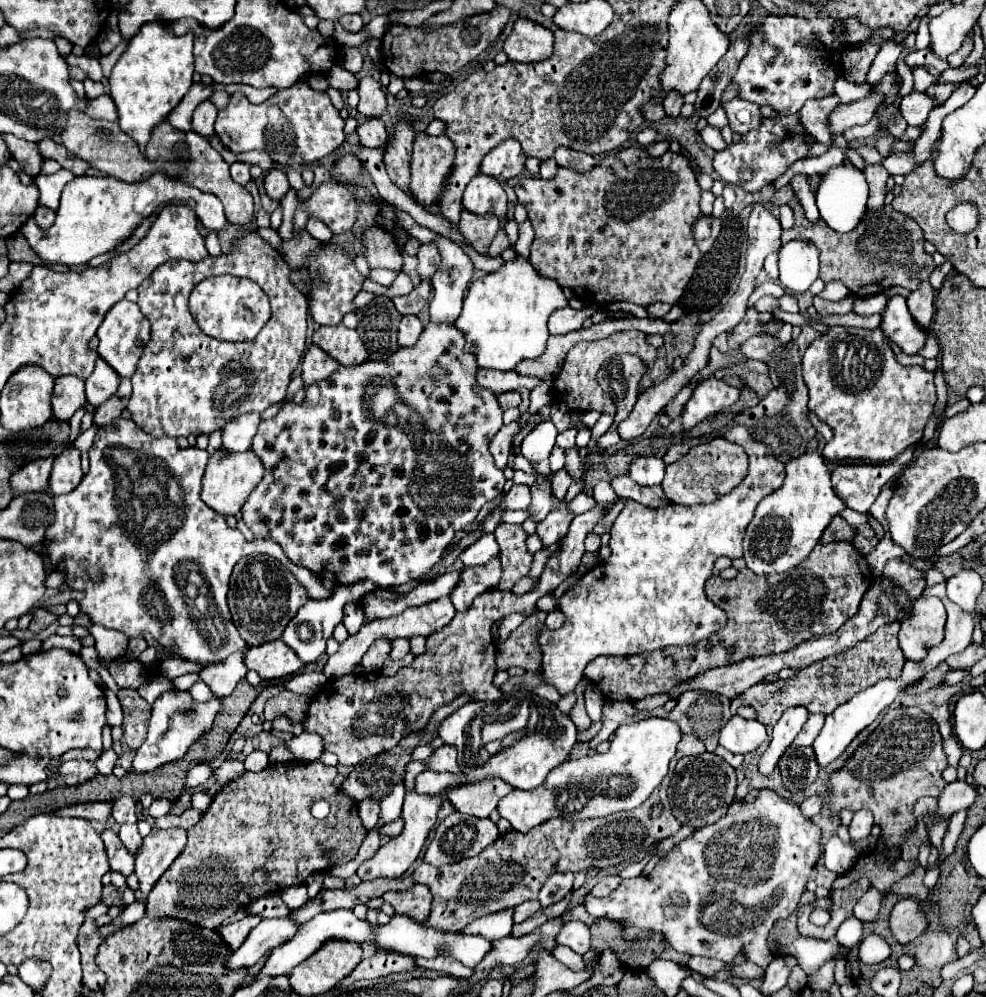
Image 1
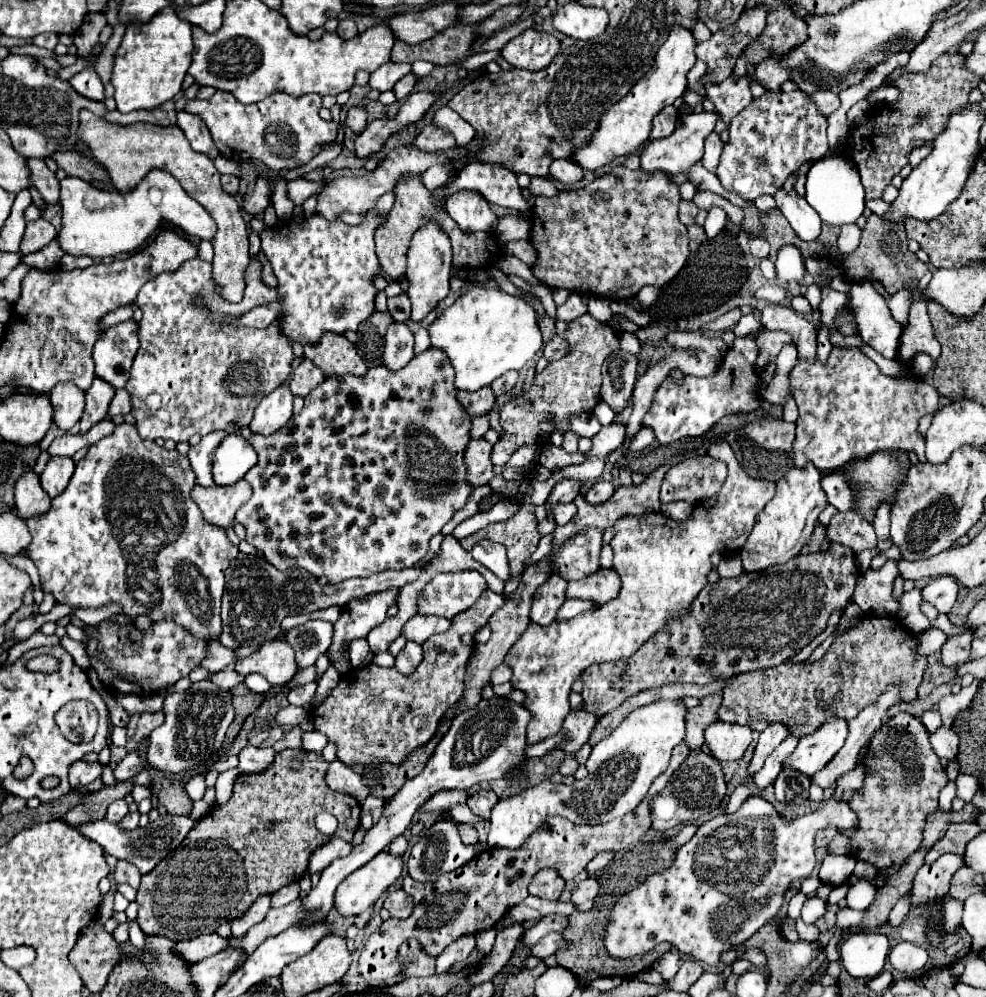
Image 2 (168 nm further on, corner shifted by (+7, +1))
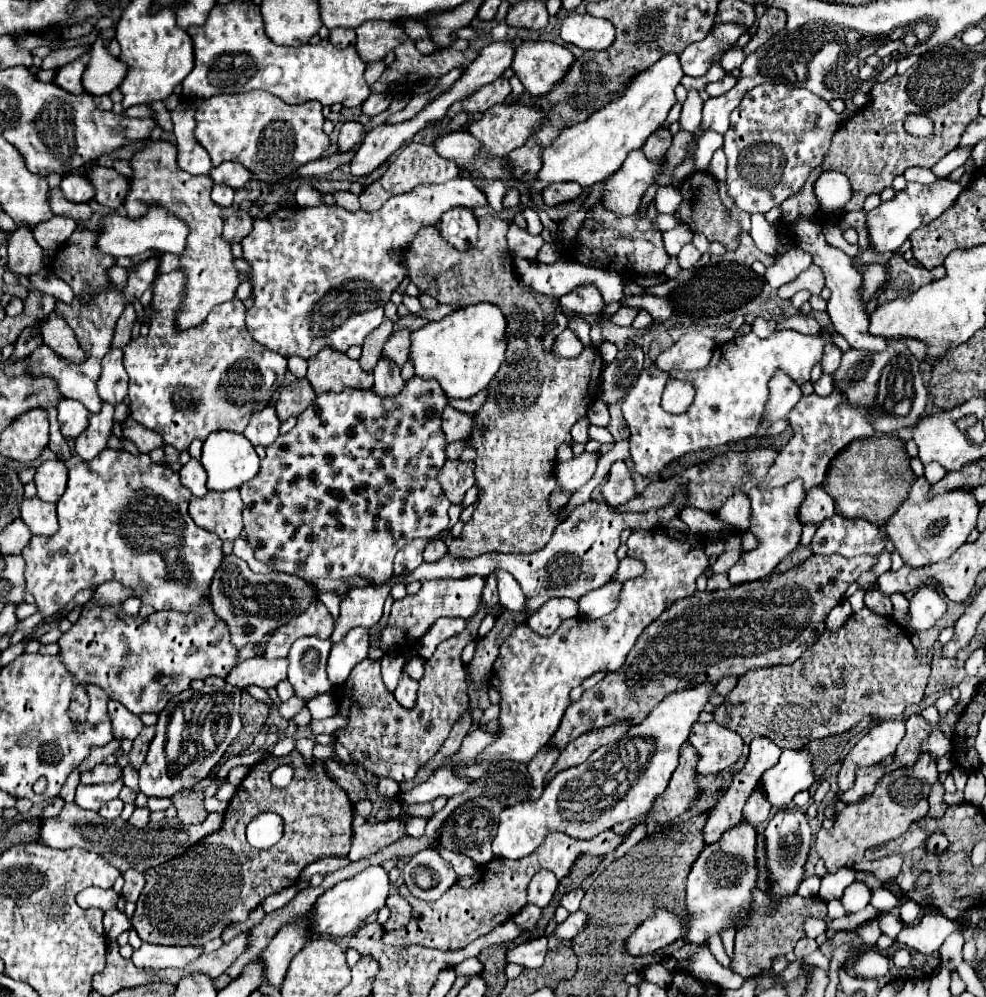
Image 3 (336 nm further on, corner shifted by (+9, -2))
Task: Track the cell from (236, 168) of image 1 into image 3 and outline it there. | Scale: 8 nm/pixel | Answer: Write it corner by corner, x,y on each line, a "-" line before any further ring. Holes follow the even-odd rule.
215,185
211,191
211,199
213,203
219,203
219,207
229,207
233,203
233,189
225,187
225,185

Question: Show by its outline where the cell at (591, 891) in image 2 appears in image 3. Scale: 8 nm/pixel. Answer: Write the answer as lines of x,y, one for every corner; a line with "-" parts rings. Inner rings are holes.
573,889
573,891
569,891
569,893
563,895
563,899
559,901
559,905
563,905
569,913
575,913
575,911
579,911
579,903
581,903
583,895
585,893
581,889

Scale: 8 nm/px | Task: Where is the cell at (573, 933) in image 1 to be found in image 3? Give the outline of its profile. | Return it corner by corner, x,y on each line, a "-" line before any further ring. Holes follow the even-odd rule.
539,937
533,941
527,941
523,945
517,945
515,949
507,951
507,963
517,963
521,967
541,967
547,953
547,939

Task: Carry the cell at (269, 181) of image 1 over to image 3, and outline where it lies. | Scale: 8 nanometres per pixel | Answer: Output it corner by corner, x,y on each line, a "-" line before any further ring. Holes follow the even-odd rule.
237,209
237,215
229,215
229,217
225,219
225,231
223,231
223,235
225,235
225,239
229,239
231,243
239,243
245,235
249,235
251,227
253,227
251,215
249,215
247,211

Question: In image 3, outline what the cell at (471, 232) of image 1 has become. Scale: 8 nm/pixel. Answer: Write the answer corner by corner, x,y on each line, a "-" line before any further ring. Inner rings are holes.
487,219
487,221
483,221
483,227
485,227
485,223
487,223
489,227
491,227
491,225
497,225
497,245
487,241
487,239
493,239
493,237
489,237
489,235
493,235
493,233
485,229
485,237
481,237
481,241
479,241
473,249
469,249
469,251
457,251
457,249
453,249
453,247
441,237
441,233
437,231
437,227
423,227
423,229
417,233
417,237
415,237
413,245
409,247
409,251
405,253
405,267
407,267
409,279
419,287
421,293
427,293
427,295
435,297
435,299
437,299
439,303
443,303
443,305
451,305
453,309
463,309
463,307
467,307
467,305
477,305
477,303
483,303
483,301
485,301
485,303
493,303
493,305
497,305
497,307
501,307
501,305
511,305
511,307
507,307
507,315
505,315
505,319
507,319
505,339
509,339
509,351
505,353
505,363
501,363
501,371
497,371
497,375
493,377
493,383
489,383
489,387
487,387
487,401
485,401
485,405
473,415
473,431
469,433
469,443
467,443
469,447
473,447
473,449
477,451
477,457
475,457
475,487
479,489
479,497
477,497
479,501
477,501
477,507
475,507
475,511
473,511
471,521
465,523
465,527
463,527
463,531
461,531
461,537
457,537
457,539
449,545
449,555
453,555
453,557
477,557
477,555
483,555
483,553
489,553
489,551
499,551
499,553
533,553
533,551
539,551
539,549
543,549
543,547
547,545
547,541
551,539
555,527
559,525
561,513
565,511
565,507
561,507
561,509
551,509
551,507
549,507
549,493
555,489
555,475
553,475
555,453
557,453
557,447
559,447
559,445
571,443
571,427
573,427
573,423
575,423
577,419
581,419
581,417
587,413
589,403
593,403
593,401
599,397
599,379
601,379
601,355
599,355
597,349
585,346
580,356
576,359
565,359
565,357
561,359
561,357
551,355
551,353
547,353
547,351
543,349
545,319
543,319
541,307
539,307
539,303
535,301
535,297
531,295
531,291
529,291
527,287
519,287
521,281
517,281
517,275
515,275
515,269
513,269
513,259
511,259
511,253
509,253
509,249
507,249
507,237
505,237
505,235
507,235
507,223
501,221
501,219
497,219
497,221

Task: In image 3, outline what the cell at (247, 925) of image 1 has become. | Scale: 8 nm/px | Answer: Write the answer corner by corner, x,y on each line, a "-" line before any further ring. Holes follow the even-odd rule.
143,943
133,951
133,965
137,969
181,969
201,955
201,947
157,947

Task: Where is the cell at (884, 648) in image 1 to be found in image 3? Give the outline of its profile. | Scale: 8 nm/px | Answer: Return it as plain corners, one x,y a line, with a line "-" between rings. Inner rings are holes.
867,607
853,613
837,631
823,631
821,639
801,655
795,663
781,667
765,667
749,671
737,683
737,687
725,695
725,701
715,709
715,723
737,731
745,743
755,737
767,737
781,749
801,749
813,739
839,735
857,725
863,717
873,719
897,719
907,705
921,703
929,679
929,663
915,657
915,647
909,635
895,625
891,617
871,613

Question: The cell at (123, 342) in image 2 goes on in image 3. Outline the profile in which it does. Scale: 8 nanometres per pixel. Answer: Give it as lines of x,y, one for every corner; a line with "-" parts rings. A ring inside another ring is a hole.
111,349
105,355
97,389
105,403
117,405
127,399
127,375
125,375
125,367
123,367
121,349

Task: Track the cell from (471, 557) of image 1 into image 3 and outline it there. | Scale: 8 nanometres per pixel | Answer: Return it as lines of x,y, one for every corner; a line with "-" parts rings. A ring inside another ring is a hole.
495,571
499,579
499,603
503,609
509,609
513,613
527,613
525,607
525,595
519,587
519,583
509,575
507,571

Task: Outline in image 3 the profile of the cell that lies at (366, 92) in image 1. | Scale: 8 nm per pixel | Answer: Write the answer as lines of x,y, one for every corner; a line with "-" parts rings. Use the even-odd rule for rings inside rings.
343,123
339,129
337,153
345,153
345,151
351,151
353,147
357,147
361,141
361,131
363,131
363,125
359,125
359,123

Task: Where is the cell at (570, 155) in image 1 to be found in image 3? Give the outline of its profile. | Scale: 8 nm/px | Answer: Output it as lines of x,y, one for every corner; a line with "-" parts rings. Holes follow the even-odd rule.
553,183
543,191
543,203
547,207
555,207
579,199
581,195
583,195
583,187
577,183

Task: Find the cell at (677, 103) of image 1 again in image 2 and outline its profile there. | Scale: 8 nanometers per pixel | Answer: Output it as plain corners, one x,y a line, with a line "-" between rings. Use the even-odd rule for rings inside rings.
667,106
663,108
655,118
653,118
653,130
651,130
651,138
659,140
665,136
671,136
675,130
679,118
679,110
675,106

